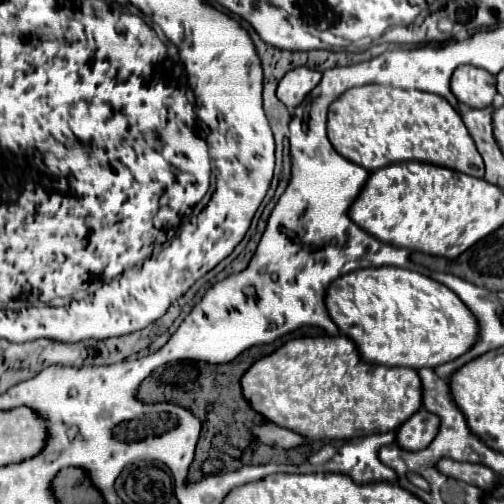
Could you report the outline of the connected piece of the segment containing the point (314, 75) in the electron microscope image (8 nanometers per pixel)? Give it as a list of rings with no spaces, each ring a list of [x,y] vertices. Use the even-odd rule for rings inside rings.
[[[295,68],[281,78],[277,88],[277,98],[289,110],[295,110],[295,106],[299,106],[299,102],[303,102],[303,98],[317,86],[319,78],[321,72],[313,68]]]

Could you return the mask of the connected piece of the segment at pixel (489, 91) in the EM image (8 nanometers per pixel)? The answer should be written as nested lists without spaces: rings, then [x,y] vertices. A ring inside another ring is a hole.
[[[459,66],[451,78],[451,90],[469,108],[487,108],[497,94],[495,76],[475,66]]]

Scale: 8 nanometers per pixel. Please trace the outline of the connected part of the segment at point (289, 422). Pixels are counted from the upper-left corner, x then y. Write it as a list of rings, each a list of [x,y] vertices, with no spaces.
[[[315,336],[289,340],[277,352],[257,360],[241,380],[249,404],[269,422],[289,428],[311,440],[349,440],[355,436],[393,432],[403,426],[423,406],[423,384],[413,368],[389,368],[369,364],[359,358],[359,350],[349,336]]]

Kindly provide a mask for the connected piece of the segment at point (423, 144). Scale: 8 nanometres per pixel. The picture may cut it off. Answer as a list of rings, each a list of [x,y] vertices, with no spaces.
[[[367,84],[349,88],[329,108],[327,134],[347,160],[373,172],[395,162],[431,162],[475,178],[483,178],[483,160],[457,110],[441,96],[421,90]]]

